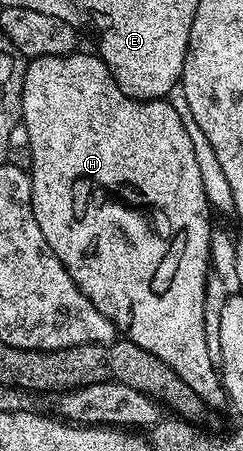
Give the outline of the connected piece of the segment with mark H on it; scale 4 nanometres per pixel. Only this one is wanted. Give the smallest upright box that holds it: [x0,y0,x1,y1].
[21,53,223,397]

